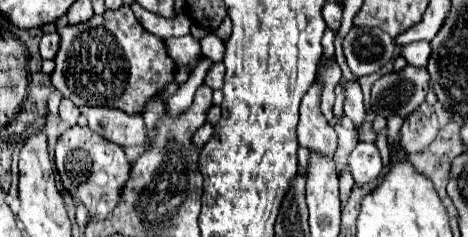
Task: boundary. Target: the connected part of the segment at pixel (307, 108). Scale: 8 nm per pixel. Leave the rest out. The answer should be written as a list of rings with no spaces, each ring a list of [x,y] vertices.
[[[313,82],[309,92],[301,100],[297,140],[300,146],[319,150],[323,154],[335,154],[337,134],[319,112],[319,94],[321,94],[321,86]]]

